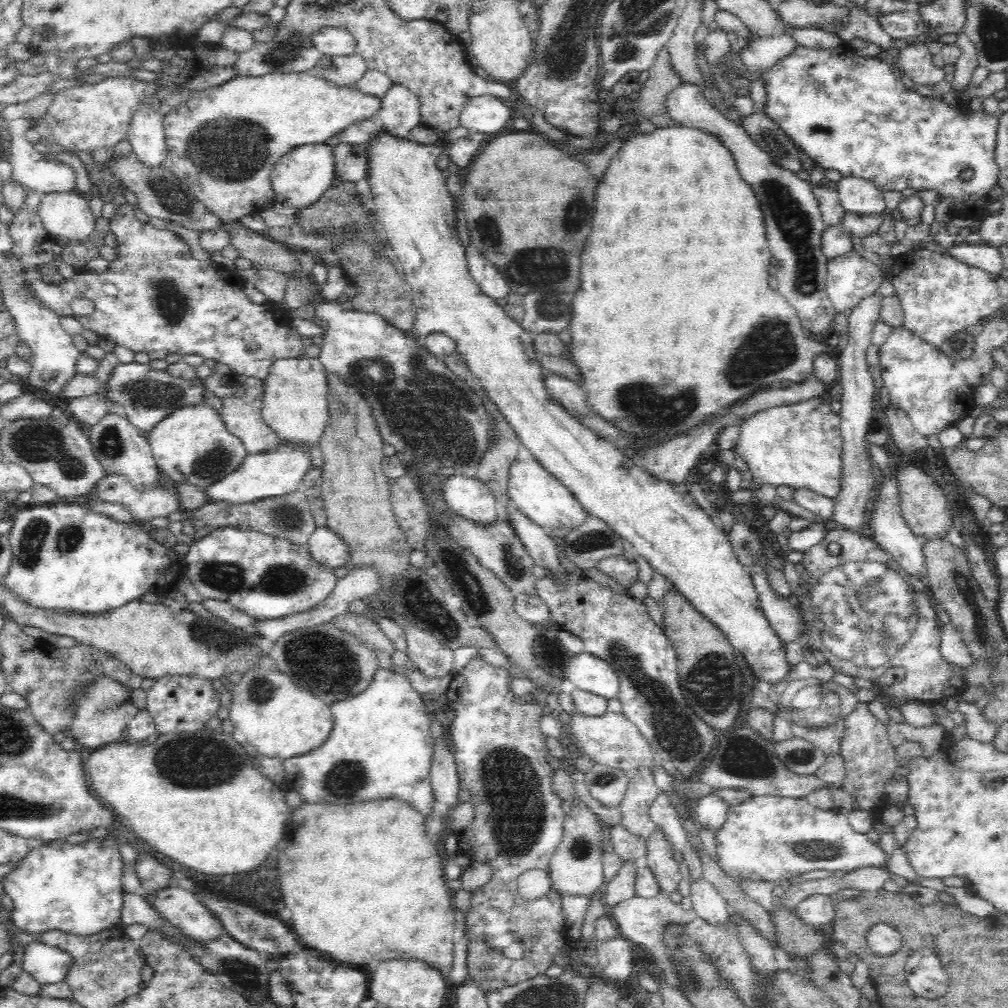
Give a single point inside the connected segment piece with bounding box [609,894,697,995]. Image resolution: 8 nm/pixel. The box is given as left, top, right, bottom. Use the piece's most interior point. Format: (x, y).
(643, 921)

